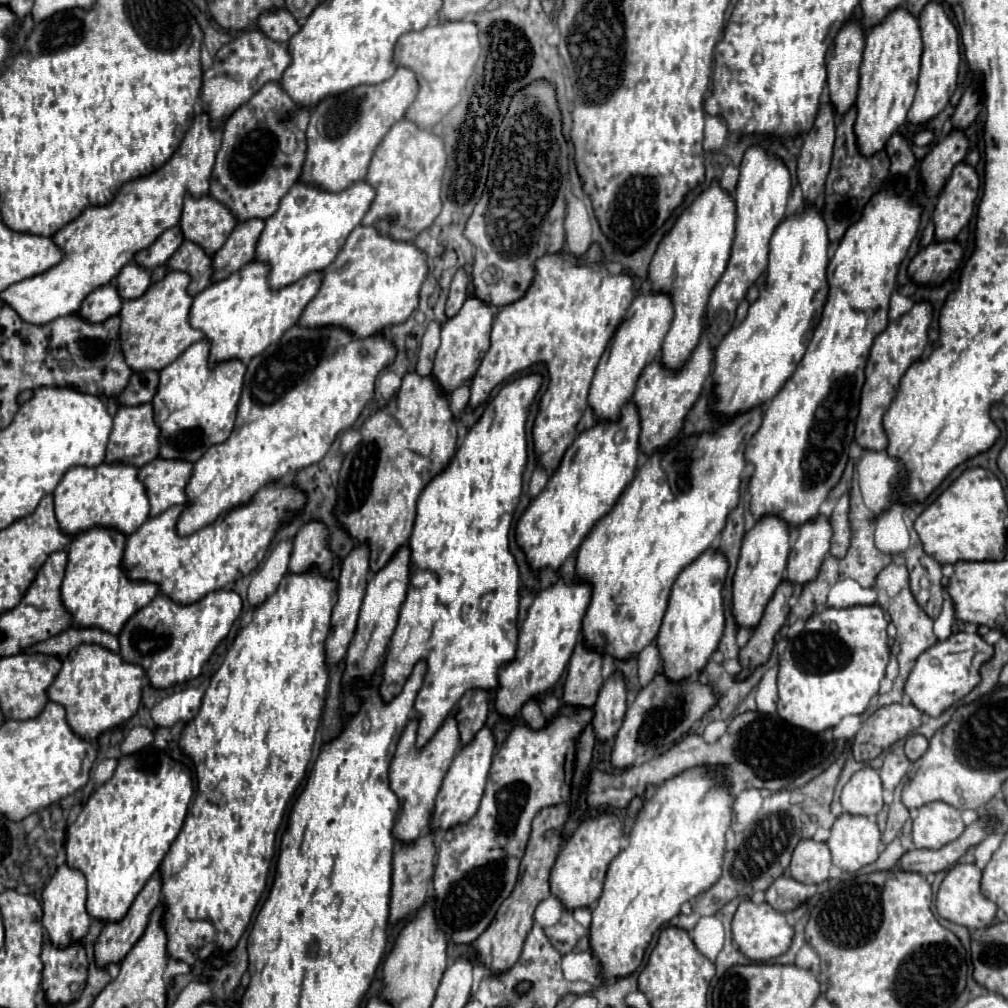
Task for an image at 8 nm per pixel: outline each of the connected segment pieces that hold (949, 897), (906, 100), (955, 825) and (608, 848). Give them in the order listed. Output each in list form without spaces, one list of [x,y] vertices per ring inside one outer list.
[[[955,864],[945,880],[941,882],[941,888],[937,892],[937,912],[941,918],[949,920],[949,922],[955,922],[955,924],[961,924],[969,930],[975,930],[975,928],[987,928],[993,920],[995,920],[995,914],[997,914],[997,904],[993,904],[991,900],[987,900],[983,894],[981,894],[981,870],[975,866],[975,864]]]
[[[905,8],[893,10],[879,26],[867,32],[863,62],[859,68],[861,80],[855,102],[855,136],[857,148],[861,148],[863,156],[873,156],[875,152],[883,150],[889,142],[889,136],[893,136],[905,124],[905,116],[917,92],[921,50],[923,44],[917,18],[911,16]]]
[[[931,802],[919,808],[919,816],[913,820],[913,844],[915,848],[943,848],[957,840],[965,824],[961,812],[945,802]]]
[[[599,814],[581,822],[565,846],[561,846],[557,862],[551,870],[551,894],[563,904],[565,910],[573,912],[577,908],[589,908],[599,900],[607,866],[621,850],[621,836],[623,826],[613,814]]]

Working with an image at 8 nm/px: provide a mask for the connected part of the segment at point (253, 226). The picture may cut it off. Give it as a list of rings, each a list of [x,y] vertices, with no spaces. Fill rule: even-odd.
[[[253,218],[239,222],[219,252],[213,254],[213,280],[223,280],[237,272],[247,262],[255,260],[255,248],[265,228],[265,220]]]

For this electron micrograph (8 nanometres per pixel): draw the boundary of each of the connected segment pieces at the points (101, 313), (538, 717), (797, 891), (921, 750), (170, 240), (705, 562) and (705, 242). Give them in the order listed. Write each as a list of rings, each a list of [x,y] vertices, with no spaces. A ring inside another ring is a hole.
[[[105,284],[97,290],[93,290],[81,304],[79,308],[79,316],[83,316],[89,322],[103,322],[109,316],[119,314],[121,310],[121,298],[119,292],[115,288],[115,284]]]
[[[529,700],[529,702],[525,704],[525,710],[521,710],[521,716],[523,716],[525,724],[527,724],[531,730],[535,730],[535,732],[545,726],[545,718],[543,718],[543,714],[541,714],[541,710],[539,710],[539,706],[537,706],[535,700]]]
[[[781,876],[777,878],[765,892],[767,902],[777,910],[777,912],[791,912],[799,904],[807,902],[813,894],[817,892],[817,886],[809,886],[803,882],[793,880],[791,876]]]
[[[913,734],[905,742],[905,754],[907,754],[909,760],[921,758],[927,752],[927,748],[929,748],[929,740],[925,736],[921,736],[921,734]]]
[[[179,226],[175,228],[169,228],[167,232],[163,232],[153,246],[141,250],[137,256],[135,256],[135,262],[141,264],[143,268],[155,268],[155,266],[161,266],[161,264],[167,264],[167,260],[173,256],[173,252],[181,246],[183,242],[183,232]]]
[[[715,550],[703,552],[695,562],[691,562],[675,580],[669,606],[657,634],[657,648],[663,660],[663,676],[671,682],[681,682],[693,672],[701,672],[709,662],[711,654],[717,650],[717,644],[723,634],[725,616],[723,616],[723,596],[721,588],[727,576],[727,560]]]
[[[713,182],[677,218],[675,226],[661,240],[649,266],[649,282],[653,292],[669,292],[669,296],[673,296],[675,318],[661,350],[661,360],[665,360],[665,368],[681,368],[681,364],[685,364],[685,360],[689,360],[689,356],[693,354],[693,348],[697,348],[703,332],[703,314],[707,300],[727,268],[733,232],[735,202],[727,192],[719,188],[719,182]]]

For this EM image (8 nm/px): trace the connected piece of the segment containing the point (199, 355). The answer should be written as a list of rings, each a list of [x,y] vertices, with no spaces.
[[[209,340],[191,344],[175,362],[161,370],[159,390],[153,398],[155,422],[161,428],[161,458],[197,462],[211,446],[221,444],[233,432],[241,398],[245,364],[237,358],[209,366]]]

